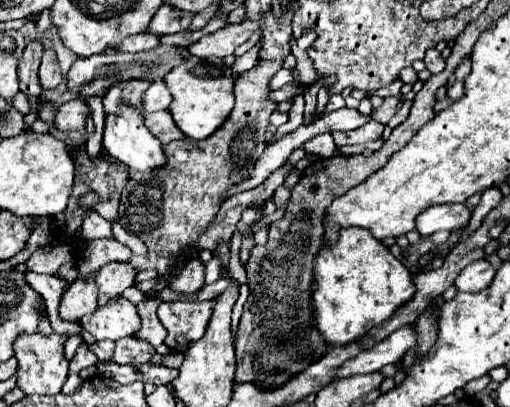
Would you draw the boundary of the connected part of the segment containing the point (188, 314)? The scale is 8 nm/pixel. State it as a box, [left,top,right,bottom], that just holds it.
[157,301,213,351]

